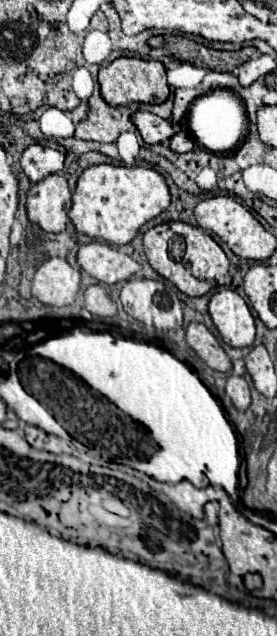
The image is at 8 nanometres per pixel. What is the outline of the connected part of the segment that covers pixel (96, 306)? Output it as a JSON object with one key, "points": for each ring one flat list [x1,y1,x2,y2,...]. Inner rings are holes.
{"points":[[94,284,94,286,88,286,88,288,86,288,86,292,84,292,84,302,86,302,86,308,88,308,94,316,108,318,108,316,114,316,114,314,116,314,116,304,114,304,114,300,108,296,106,288,100,286,100,284]]}

